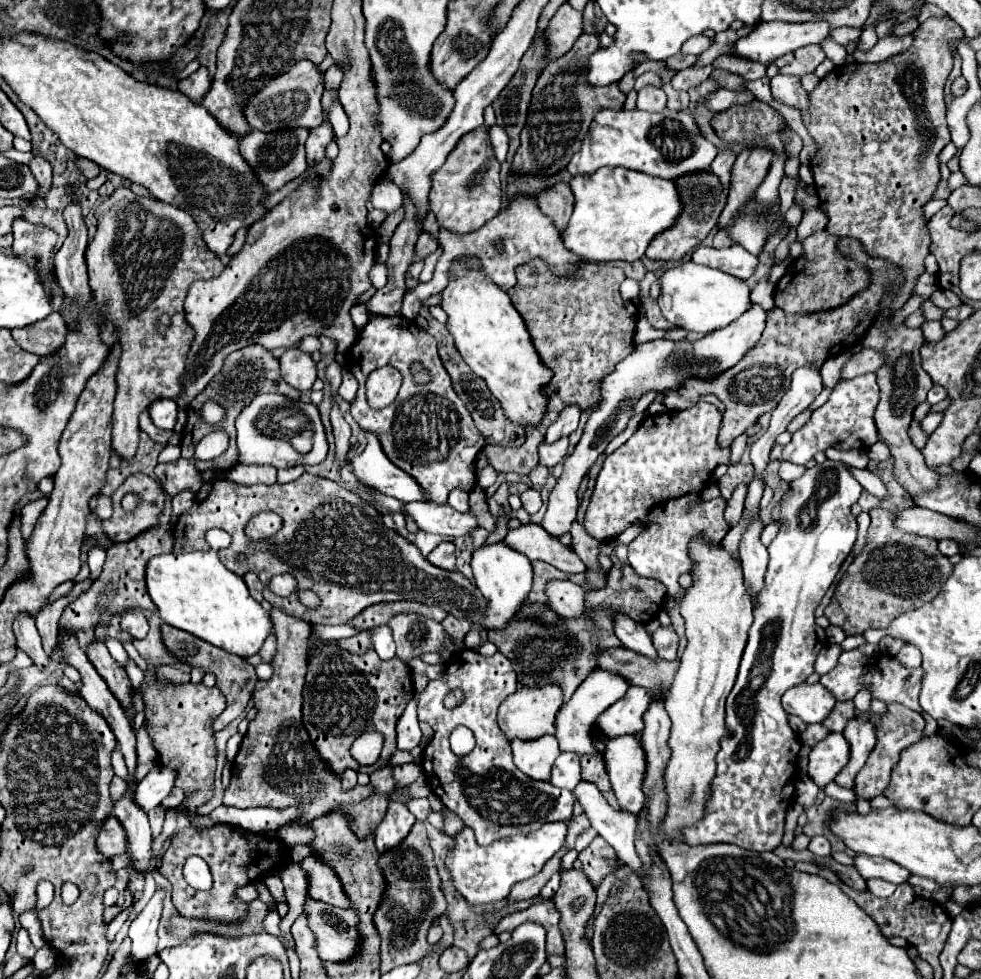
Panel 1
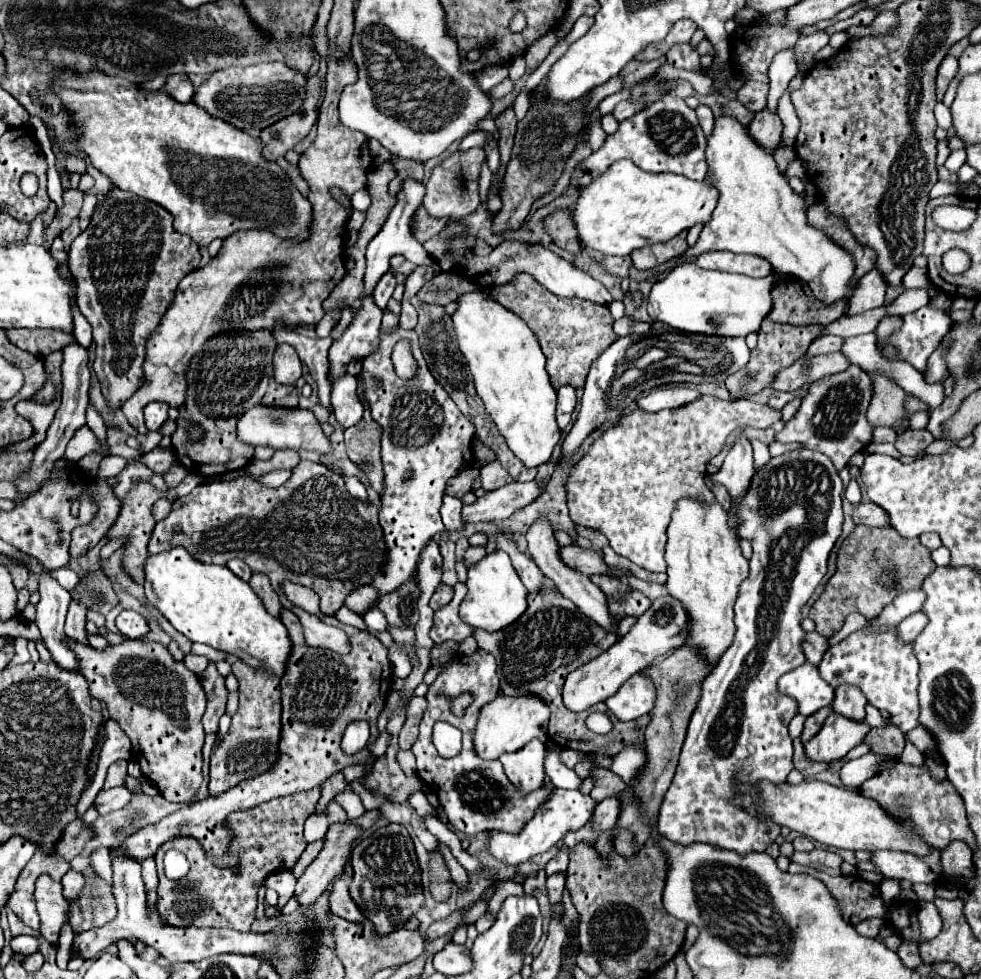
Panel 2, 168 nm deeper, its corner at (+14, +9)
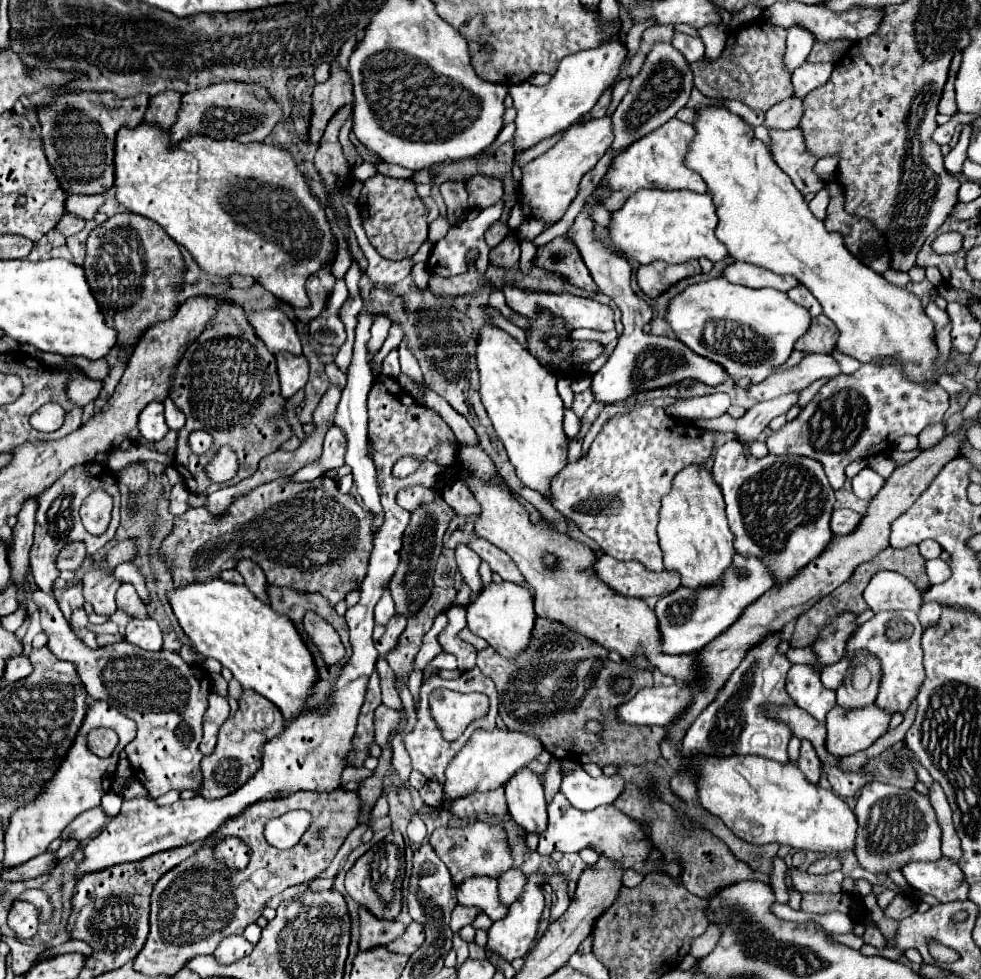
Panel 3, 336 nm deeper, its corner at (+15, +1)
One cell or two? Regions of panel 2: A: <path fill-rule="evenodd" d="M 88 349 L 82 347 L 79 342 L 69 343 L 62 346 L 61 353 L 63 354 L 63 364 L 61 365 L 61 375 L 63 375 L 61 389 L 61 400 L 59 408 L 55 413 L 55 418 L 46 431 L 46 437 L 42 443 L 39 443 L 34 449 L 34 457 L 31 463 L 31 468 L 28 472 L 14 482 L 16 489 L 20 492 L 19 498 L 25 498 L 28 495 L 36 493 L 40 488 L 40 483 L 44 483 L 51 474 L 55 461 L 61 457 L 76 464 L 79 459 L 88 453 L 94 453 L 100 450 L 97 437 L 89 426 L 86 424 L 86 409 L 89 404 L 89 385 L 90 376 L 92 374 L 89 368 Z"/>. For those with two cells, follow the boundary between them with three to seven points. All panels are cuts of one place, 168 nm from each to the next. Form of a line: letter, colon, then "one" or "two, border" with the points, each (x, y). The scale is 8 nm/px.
A: two, border (86, 424), (68, 441), (63, 453), (64, 456)

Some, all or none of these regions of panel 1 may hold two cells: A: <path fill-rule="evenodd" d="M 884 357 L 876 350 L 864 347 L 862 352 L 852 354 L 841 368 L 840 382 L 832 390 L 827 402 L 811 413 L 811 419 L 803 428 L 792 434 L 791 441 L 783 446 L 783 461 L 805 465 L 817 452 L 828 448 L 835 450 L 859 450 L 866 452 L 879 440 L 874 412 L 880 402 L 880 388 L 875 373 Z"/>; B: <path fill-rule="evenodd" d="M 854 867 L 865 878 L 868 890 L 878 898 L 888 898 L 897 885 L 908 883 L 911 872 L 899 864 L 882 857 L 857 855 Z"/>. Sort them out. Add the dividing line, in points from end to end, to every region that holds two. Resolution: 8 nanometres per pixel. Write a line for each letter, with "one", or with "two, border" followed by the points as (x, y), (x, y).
A: two, border (872, 374), (867, 372), (850, 379), (840, 380)
B: two, border (865, 880), (870, 877), (879, 877), (896, 885)

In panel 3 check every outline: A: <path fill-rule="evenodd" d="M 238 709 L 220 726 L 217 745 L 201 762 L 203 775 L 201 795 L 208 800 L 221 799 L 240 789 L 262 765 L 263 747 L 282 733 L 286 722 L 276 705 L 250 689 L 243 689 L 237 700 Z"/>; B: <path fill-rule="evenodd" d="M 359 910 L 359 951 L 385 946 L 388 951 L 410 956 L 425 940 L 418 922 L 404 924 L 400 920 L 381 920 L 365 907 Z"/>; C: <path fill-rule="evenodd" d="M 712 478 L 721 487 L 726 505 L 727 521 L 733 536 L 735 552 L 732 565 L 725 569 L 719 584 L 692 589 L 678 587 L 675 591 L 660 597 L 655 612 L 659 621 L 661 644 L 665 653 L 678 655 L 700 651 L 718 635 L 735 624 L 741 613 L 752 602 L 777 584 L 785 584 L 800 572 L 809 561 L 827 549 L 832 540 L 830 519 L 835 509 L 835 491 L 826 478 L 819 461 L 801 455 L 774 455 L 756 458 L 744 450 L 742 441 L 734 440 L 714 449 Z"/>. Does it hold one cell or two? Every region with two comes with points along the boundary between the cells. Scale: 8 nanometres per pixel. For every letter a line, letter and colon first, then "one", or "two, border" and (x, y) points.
A: one
B: two, border (407, 924), (403, 932), (385, 946)
C: two, border (735, 552), (756, 556), (768, 569), (776, 584)

